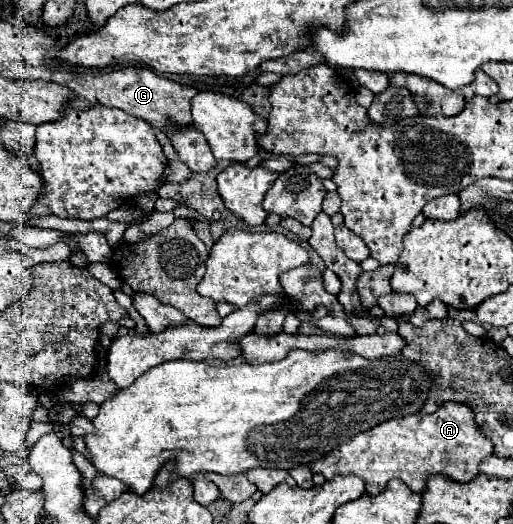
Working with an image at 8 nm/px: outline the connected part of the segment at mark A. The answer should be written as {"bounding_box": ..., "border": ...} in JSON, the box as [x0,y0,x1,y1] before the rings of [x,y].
{"bounding_box":[311,402,493,494],"border":[[[447,402],[433,414],[413,414],[387,420],[347,442],[311,464],[313,474],[321,472],[327,480],[341,474],[355,474],[367,480],[367,494],[385,490],[391,478],[401,478],[415,492],[427,488],[427,478],[441,474],[455,482],[471,482],[479,474],[483,458],[493,454],[493,442],[479,430],[475,414],[467,404]]]}

